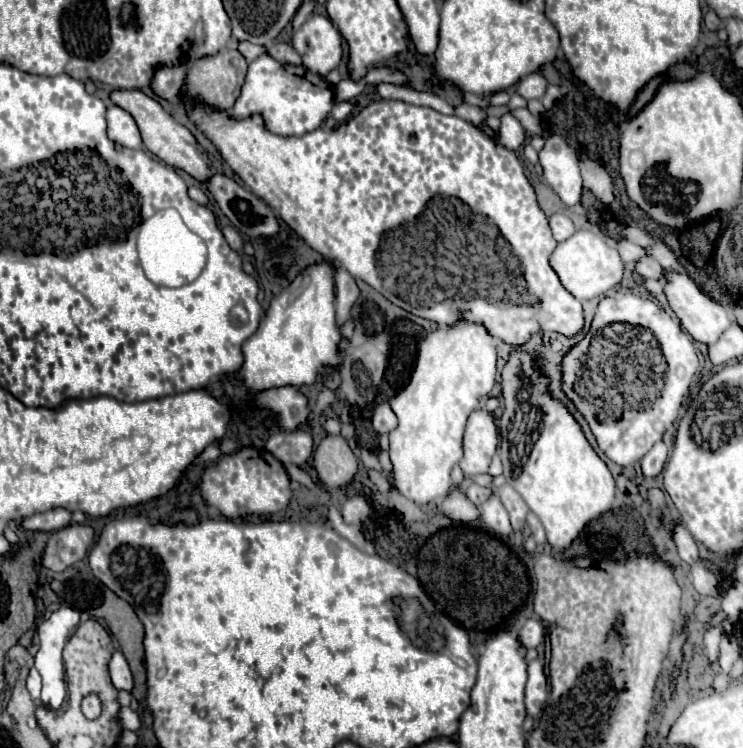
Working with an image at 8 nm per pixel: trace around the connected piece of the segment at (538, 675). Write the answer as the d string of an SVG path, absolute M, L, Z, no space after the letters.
M532 660L528 662L528 682L524 690L524 704L528 716L540 714L540 710L546 704L546 696L548 696L548 682L544 676L544 662Z

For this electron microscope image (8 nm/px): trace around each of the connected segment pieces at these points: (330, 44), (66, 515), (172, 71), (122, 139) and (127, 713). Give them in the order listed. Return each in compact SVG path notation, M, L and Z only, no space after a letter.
M310 16L292 36L292 46L302 56L302 64L326 76L342 60L342 36L324 16Z
M54 508L36 516L28 516L22 520L24 530L44 530L44 532L54 532L70 524L70 512L64 508Z
M178 64L176 68L160 68L156 74L154 74L154 80L152 80L152 88L158 96L166 98L168 102L172 104L178 104L178 92L184 84L184 78L186 78L186 64Z
M112 104L106 112L106 120L108 120L108 138L112 142L126 148L142 148L140 130L126 110Z
M120 708L118 712L118 722L122 728L126 730L138 730L140 728L140 718L136 712L132 712L130 708Z

